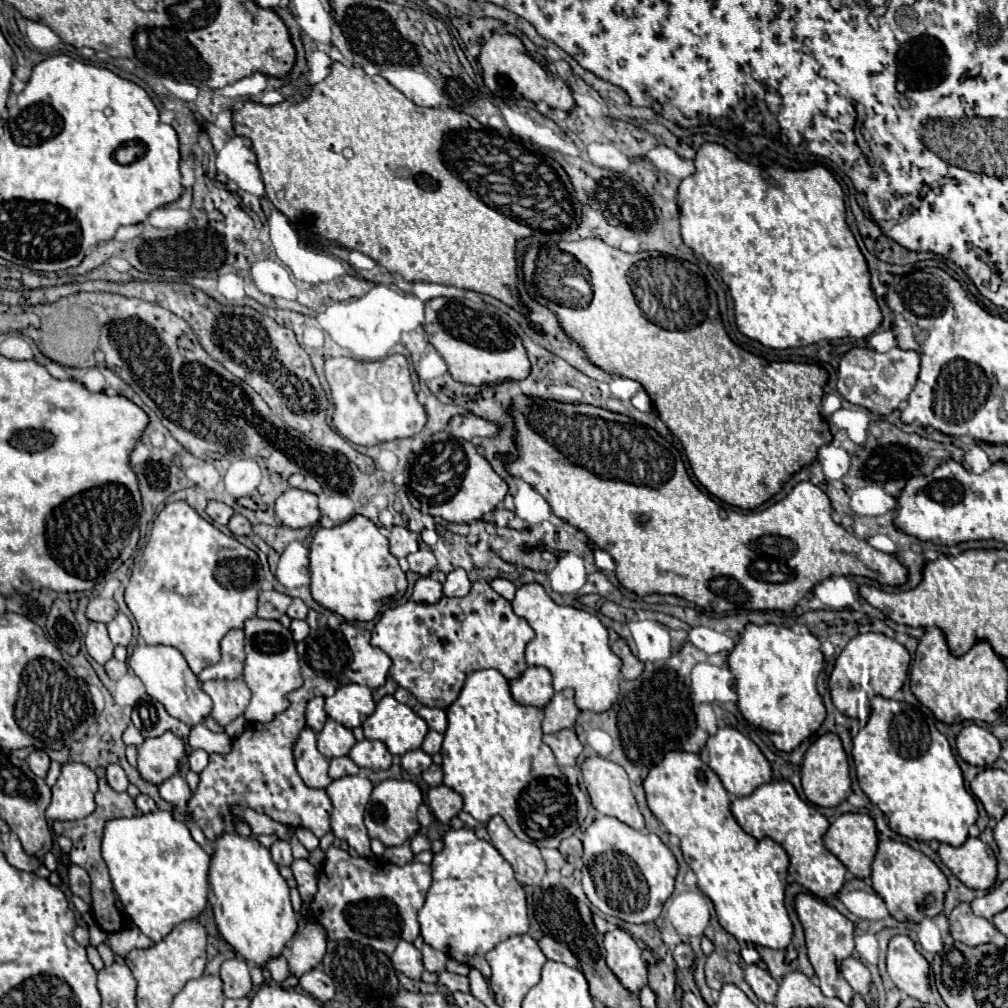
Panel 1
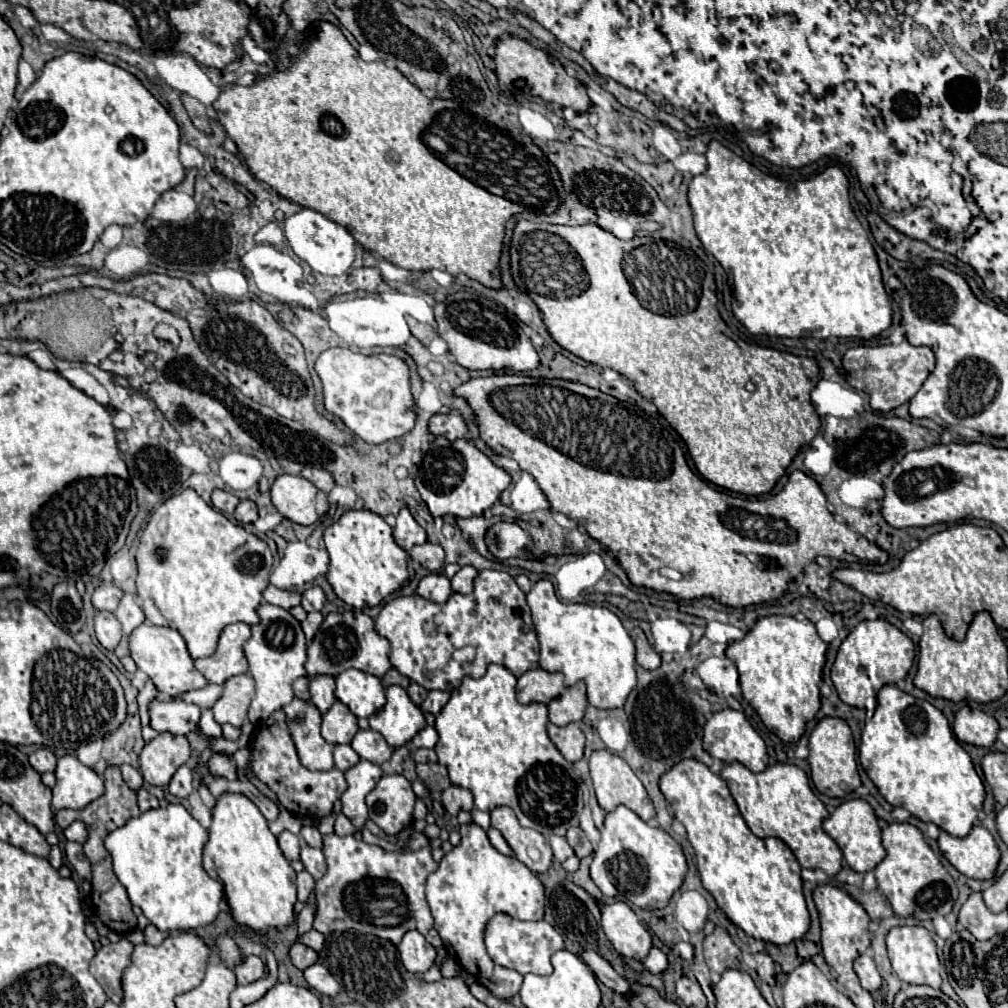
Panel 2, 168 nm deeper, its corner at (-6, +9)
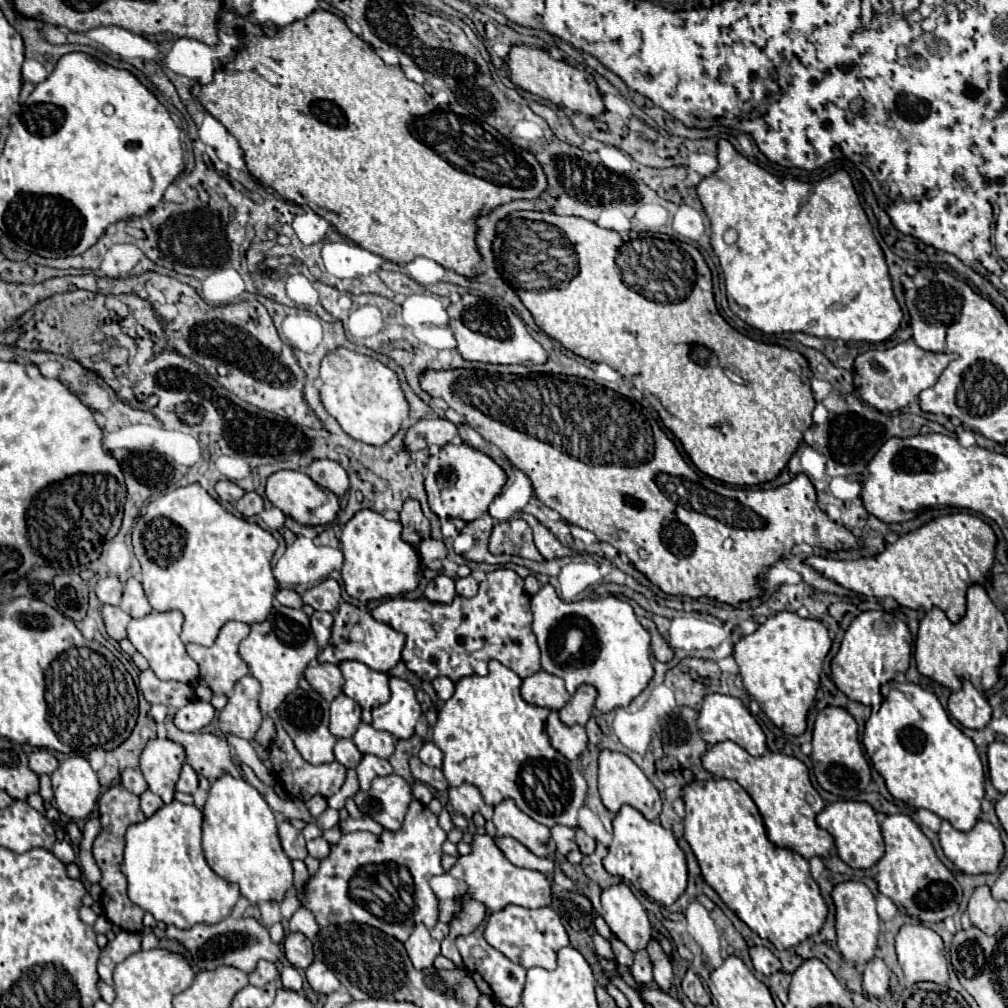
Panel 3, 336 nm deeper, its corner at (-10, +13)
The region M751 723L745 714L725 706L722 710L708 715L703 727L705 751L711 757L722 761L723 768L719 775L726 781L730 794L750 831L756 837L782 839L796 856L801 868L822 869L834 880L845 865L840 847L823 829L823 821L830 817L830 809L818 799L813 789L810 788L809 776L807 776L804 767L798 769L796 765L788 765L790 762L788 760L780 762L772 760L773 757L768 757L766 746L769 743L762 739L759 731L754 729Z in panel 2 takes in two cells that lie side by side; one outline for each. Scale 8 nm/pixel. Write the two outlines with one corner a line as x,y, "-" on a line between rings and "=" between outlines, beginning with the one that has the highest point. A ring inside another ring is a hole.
725,706
722,710
717,710
717,712
708,715
703,727
703,746
705,751
711,757
722,761
723,764
738,762
749,771
752,771
752,773
761,773
768,767
773,757
768,757
768,751
766,751
766,746
769,743
762,739
759,731
754,729
751,723
745,714
=
772,760
761,773
752,773
738,762
723,764
719,775
726,781
742,818
756,837
782,839
796,856
801,868
822,869
834,880
845,865
840,847
823,829
823,821
830,817
830,809
818,799
813,789
810,788
809,776
807,776
804,767
798,769
796,765
788,765
789,762
788,760
781,762

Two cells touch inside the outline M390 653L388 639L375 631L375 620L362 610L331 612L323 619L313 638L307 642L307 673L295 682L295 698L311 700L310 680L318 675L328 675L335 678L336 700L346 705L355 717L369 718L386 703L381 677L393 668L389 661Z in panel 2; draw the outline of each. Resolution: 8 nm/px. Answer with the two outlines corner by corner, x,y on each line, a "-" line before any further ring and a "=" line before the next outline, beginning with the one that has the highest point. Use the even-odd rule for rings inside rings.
342,610
331,612
323,619
313,638
307,642
306,675
299,677
295,682
295,698
302,701
311,700
309,684
313,677
328,675
336,678
337,675
353,668
381,678
393,668
389,657
391,646
388,639
375,631
375,620
362,610
=
346,669
337,675
335,685
336,700
346,705
357,718
369,718
386,703
381,678
359,669

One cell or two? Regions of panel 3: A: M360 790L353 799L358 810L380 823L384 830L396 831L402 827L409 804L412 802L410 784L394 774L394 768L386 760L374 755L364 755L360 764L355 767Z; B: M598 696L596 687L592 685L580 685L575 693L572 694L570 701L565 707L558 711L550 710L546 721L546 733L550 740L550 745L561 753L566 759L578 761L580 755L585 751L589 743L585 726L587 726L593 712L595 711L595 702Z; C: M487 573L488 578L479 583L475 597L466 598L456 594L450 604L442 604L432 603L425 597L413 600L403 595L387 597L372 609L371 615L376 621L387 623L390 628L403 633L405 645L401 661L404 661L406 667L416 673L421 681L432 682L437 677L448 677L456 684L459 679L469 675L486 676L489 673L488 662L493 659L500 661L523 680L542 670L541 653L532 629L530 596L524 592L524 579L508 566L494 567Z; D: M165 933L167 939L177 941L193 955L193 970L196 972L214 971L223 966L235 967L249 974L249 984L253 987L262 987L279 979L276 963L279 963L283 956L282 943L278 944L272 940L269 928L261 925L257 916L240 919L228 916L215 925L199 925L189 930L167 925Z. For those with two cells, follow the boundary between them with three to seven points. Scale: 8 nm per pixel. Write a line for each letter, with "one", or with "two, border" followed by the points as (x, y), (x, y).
A: two, border (393, 774), (379, 774), (371, 781), (366, 790), (360, 790)
B: two, border (558, 711), (558, 717), (565, 724), (569, 726), (574, 724), (584, 726)
C: one
D: two, border (275, 964), (269, 960), (262, 959), (249, 974)

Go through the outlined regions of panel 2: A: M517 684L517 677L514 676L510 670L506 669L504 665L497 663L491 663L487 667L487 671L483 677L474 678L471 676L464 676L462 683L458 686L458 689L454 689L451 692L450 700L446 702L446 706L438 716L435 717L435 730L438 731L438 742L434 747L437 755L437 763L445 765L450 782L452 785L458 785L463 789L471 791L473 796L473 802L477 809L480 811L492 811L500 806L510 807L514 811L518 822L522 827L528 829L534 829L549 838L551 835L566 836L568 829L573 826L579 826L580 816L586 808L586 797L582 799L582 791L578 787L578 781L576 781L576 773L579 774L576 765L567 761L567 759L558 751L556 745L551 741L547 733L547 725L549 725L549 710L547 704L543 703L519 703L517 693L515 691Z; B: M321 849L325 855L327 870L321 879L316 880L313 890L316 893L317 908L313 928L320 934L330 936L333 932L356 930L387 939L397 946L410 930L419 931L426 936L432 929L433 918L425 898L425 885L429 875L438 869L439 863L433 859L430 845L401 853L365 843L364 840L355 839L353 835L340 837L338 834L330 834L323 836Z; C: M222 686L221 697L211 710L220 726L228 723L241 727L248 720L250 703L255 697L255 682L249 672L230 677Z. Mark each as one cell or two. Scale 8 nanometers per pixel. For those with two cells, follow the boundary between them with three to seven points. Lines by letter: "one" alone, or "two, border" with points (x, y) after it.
A: one
B: one
C: one

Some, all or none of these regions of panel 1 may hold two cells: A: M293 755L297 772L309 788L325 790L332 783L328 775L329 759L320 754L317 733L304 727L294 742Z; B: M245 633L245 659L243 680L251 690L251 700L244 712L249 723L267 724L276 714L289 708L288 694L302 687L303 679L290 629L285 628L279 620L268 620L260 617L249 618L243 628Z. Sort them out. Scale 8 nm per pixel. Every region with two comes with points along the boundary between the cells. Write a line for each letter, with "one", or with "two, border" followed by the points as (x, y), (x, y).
A: one
B: one

